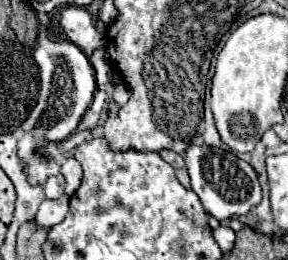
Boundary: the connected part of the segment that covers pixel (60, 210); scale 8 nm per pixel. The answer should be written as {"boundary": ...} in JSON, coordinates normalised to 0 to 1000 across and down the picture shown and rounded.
{"boundary":[[[229,746],[194,769],[153,769],[125,815],[125,854],[153,877],[181,877],[208,862],[236,823],[236,777],[243,777],[243,754]]]}

